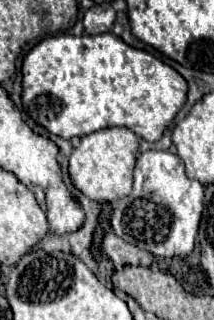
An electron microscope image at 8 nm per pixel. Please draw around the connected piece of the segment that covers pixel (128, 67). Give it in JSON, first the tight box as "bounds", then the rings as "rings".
{"bounds":[21,33,187,141],"rings":[[[113,33],[101,35],[53,35],[41,39],[25,57],[23,57],[23,93],[21,103],[25,113],[33,123],[41,125],[53,135],[63,139],[85,137],[89,133],[107,129],[107,127],[125,127],[145,141],[159,141],[163,131],[169,127],[177,111],[187,99],[185,79],[167,63],[153,57],[147,51],[133,49],[123,43],[121,37]]]}

